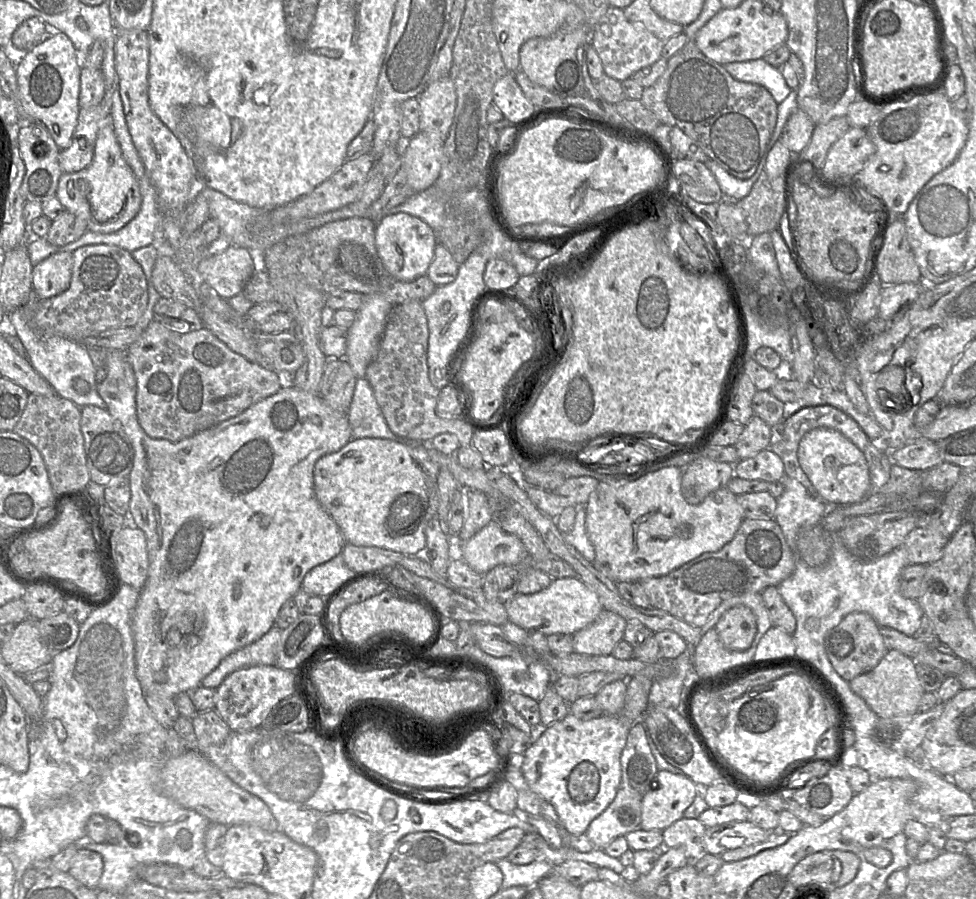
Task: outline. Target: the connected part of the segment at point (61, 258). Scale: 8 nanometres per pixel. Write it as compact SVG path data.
M57 252L33 266L34 295L40 299L47 299L64 292L70 284L72 267L71 252Z

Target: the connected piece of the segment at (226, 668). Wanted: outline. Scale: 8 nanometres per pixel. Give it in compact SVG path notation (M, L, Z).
M273 626L257 641L229 654L208 674L200 686L216 689L231 673L250 666L276 666L276 646L281 629Z

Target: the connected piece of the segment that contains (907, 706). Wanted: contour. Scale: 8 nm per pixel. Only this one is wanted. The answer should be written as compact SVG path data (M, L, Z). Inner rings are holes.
M888 650L873 670L855 677L849 685L852 691L861 697L879 718L917 713L920 700L925 693L917 676L914 660L896 650Z

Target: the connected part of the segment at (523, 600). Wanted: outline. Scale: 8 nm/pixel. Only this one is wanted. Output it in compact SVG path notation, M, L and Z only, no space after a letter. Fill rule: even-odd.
M578 577L553 579L551 584L533 594L516 594L504 603L508 620L527 632L575 634L590 625L604 609L598 596Z

